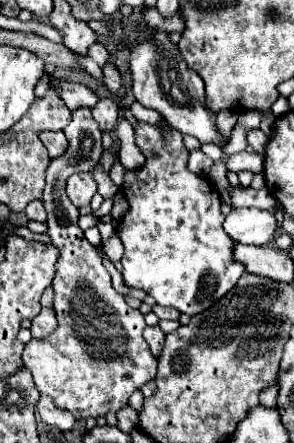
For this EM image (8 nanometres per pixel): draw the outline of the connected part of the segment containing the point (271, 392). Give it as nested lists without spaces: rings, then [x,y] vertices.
[[[278,380],[272,386],[266,386],[260,392],[260,404],[264,404],[264,406],[276,406],[276,398],[278,398]]]

